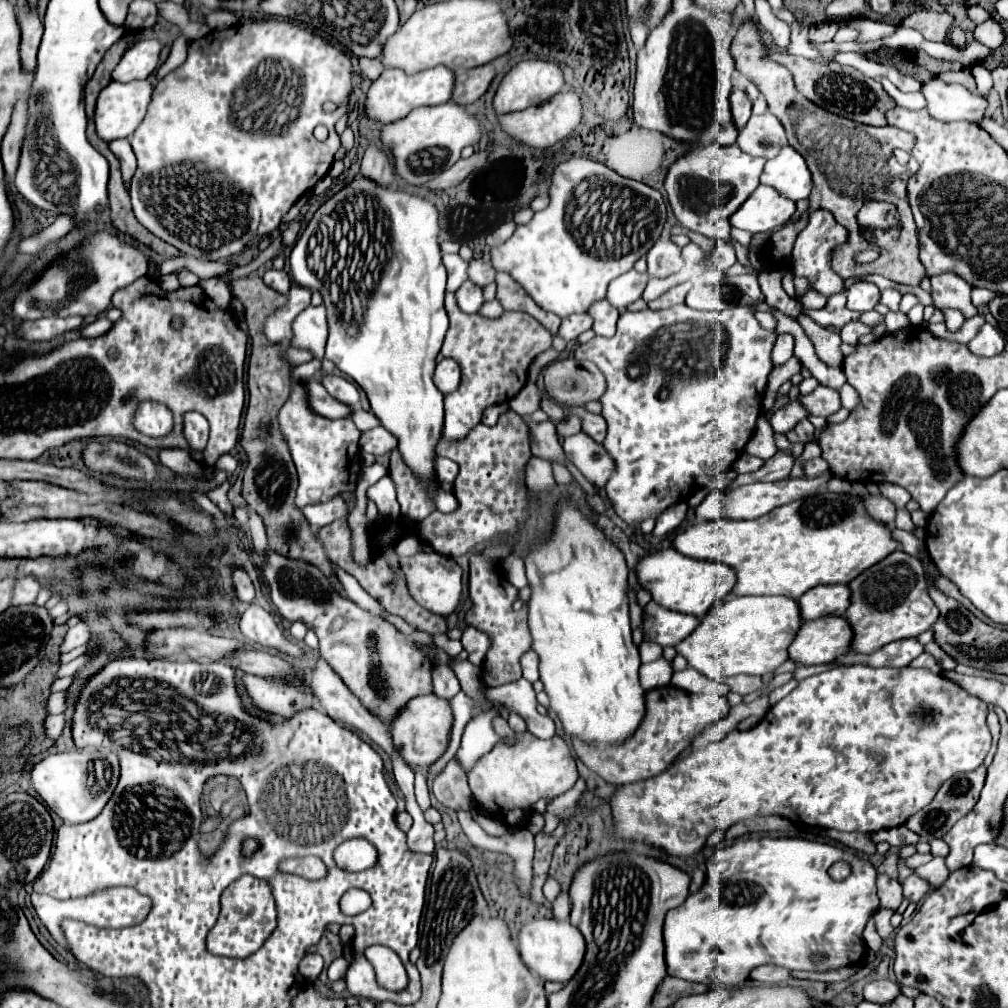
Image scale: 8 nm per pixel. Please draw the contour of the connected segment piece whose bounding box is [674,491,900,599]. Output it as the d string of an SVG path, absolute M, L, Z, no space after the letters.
M832 491L792 501L760 519L702 521L674 539L674 549L686 557L718 561L734 567L738 573L738 583L732 591L734 595L786 595L792 599L798 599L802 593L822 583L850 583L854 577L894 553L898 547L900 543L892 537L892 529L868 515L860 495L836 495Z

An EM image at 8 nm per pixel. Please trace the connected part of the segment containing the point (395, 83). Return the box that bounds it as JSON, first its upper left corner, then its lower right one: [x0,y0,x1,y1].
[366,65,454,123]

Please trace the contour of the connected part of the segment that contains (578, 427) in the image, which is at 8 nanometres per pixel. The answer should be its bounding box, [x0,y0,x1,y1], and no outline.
[558,415,582,437]

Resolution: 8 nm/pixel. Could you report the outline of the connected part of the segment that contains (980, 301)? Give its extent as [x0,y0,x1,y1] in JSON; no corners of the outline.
[972,289,996,307]

